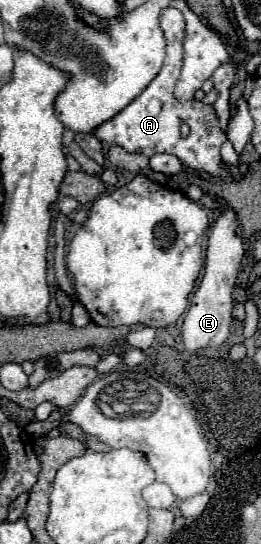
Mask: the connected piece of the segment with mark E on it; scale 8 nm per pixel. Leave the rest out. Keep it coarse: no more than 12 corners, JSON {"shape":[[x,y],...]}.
{"shape":[[238,219],[210,229],[200,287],[182,323],[186,351],[230,335],[244,257]]}

